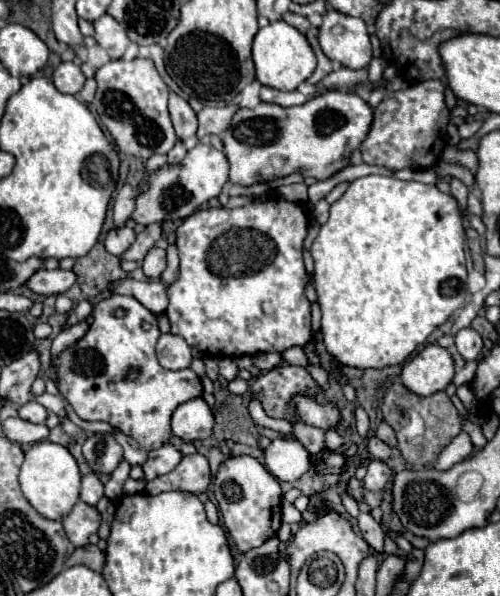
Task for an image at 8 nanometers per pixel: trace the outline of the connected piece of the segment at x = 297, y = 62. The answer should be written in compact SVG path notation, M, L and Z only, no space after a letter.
M285 20L269 22L265 28L257 32L253 40L253 62L257 68L257 80L263 86L269 86L275 90L287 90L287 92L295 90L301 82L305 82L317 66L317 58L307 38L299 30L289 26Z

